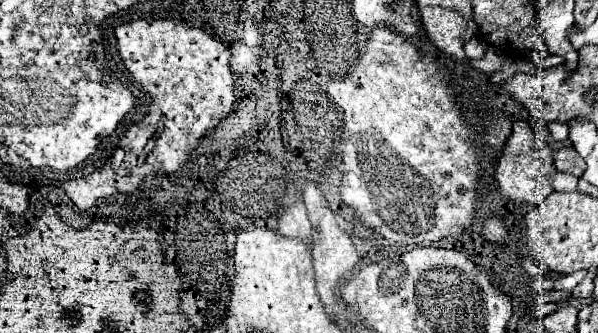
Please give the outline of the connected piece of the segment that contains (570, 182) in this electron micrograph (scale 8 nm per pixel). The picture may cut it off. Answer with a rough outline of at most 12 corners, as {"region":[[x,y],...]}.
{"region":[[556,171],[554,191],[576,191],[578,177]]}

